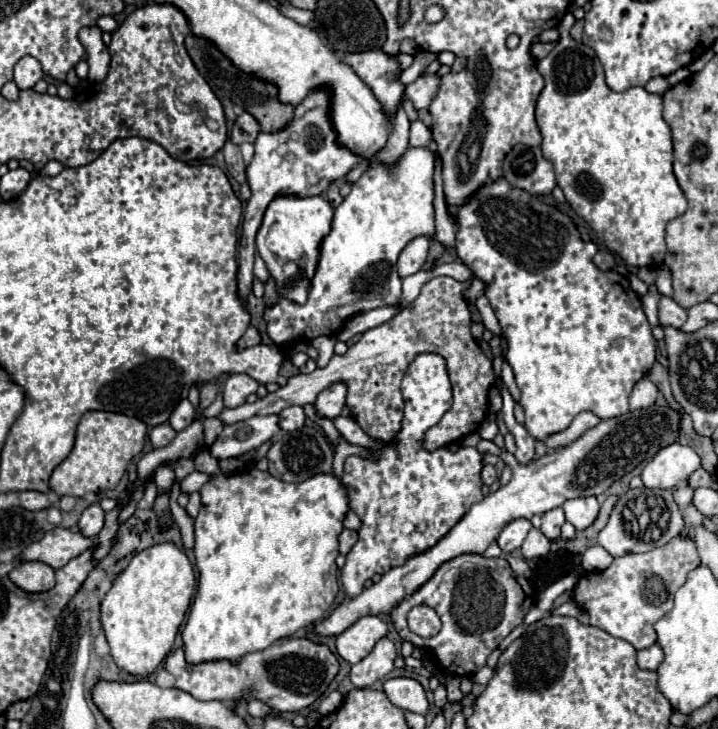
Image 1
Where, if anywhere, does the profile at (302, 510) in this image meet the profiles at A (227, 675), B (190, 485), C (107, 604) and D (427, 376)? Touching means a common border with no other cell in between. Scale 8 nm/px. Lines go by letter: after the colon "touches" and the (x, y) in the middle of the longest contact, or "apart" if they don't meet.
A: touches (239, 658)
B: touches (208, 481)
C: touches (191, 603)
D: touches (347, 492)

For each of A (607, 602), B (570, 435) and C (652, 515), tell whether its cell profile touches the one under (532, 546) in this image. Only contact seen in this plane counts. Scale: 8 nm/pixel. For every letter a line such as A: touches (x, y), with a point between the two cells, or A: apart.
A: apart
B: apart
C: apart

